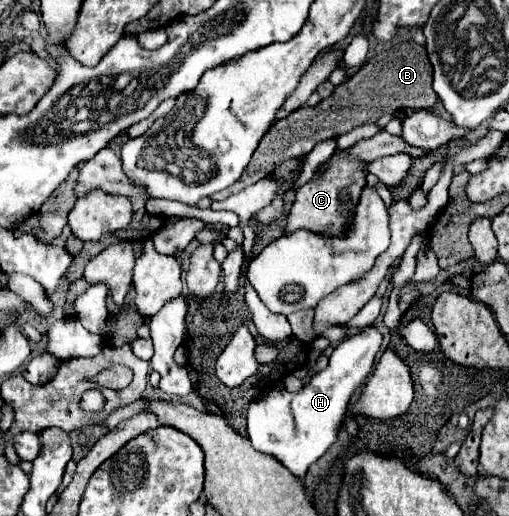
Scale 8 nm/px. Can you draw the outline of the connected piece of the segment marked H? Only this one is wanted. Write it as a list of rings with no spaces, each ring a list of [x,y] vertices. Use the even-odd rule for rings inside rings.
[[[366,326],[350,336],[330,356],[326,370],[314,374],[300,392],[270,390],[260,400],[248,406],[248,438],[258,452],[266,452],[280,460],[294,476],[302,478],[312,462],[316,462],[336,440],[346,418],[348,402],[354,392],[366,382],[374,358],[380,350],[382,334],[376,326]]]

